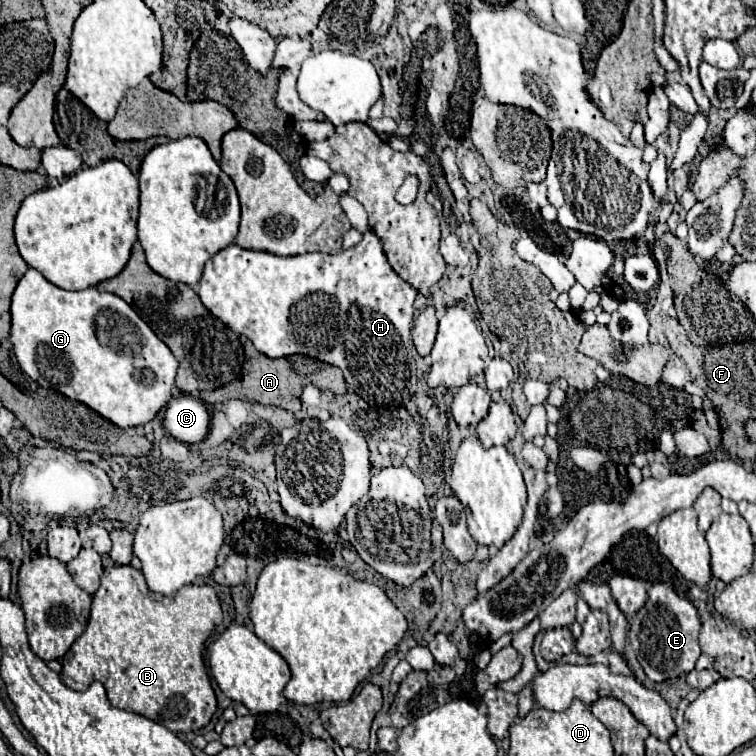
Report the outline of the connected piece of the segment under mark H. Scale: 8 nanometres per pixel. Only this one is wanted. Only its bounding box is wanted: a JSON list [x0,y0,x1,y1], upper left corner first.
[197,231,417,407]

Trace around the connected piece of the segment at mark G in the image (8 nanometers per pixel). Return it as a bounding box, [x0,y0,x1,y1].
[11,269,177,429]

